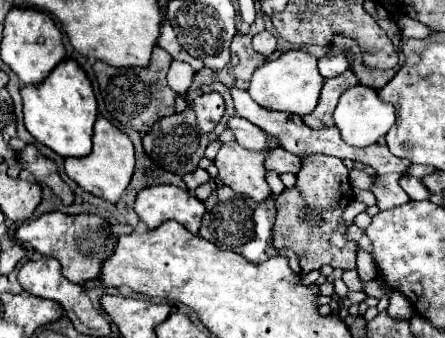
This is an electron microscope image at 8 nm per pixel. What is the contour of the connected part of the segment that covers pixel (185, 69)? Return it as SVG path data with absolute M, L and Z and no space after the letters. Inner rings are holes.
M172 62L170 70L168 70L168 84L176 94L184 94L194 78L194 70L186 64L186 62Z

